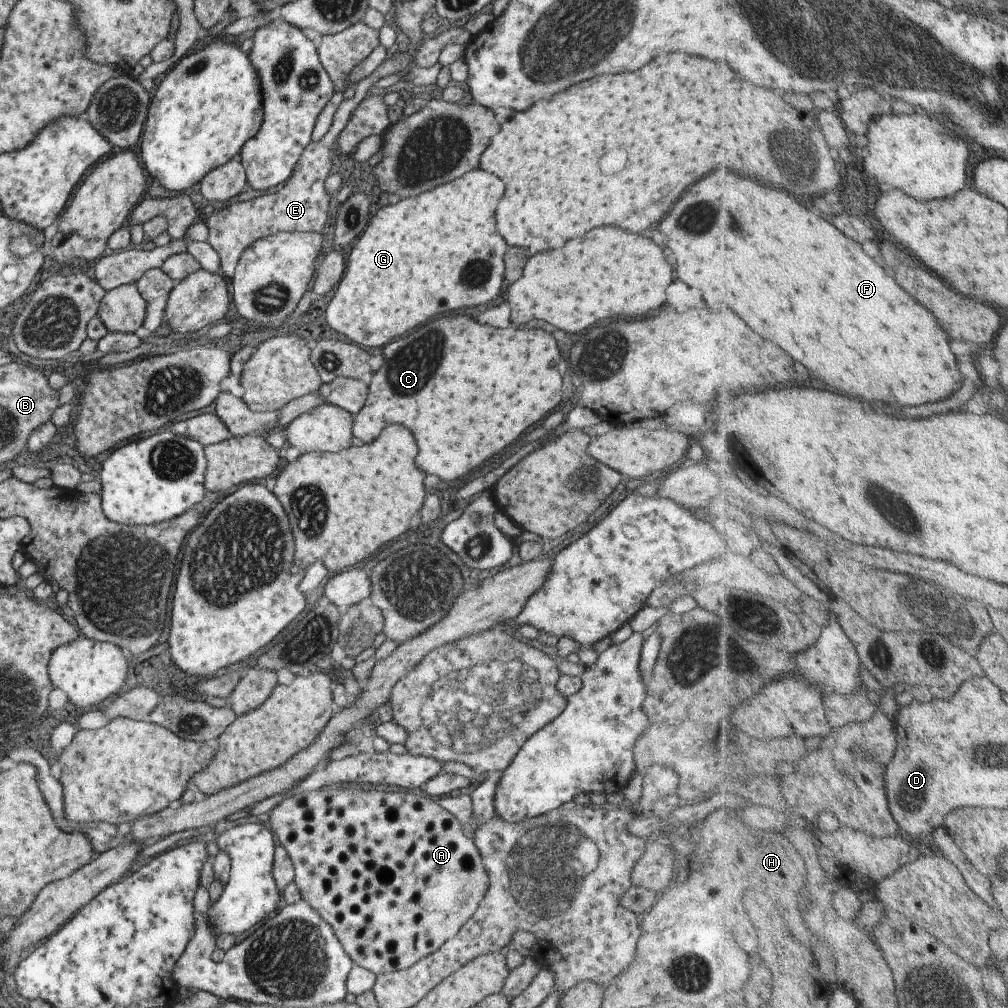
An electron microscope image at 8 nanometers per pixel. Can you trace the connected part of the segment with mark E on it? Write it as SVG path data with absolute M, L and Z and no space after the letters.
M403 52L393 53L389 60L381 63L379 68L374 69L369 76L358 80L352 98L342 100L339 108L335 110L331 130L320 140L310 141L307 144L294 164L291 178L280 190L272 195L255 197L250 201L235 201L232 204L224 205L221 209L207 216L205 223L208 228L208 237L205 241L217 252L221 266L220 273L225 278L231 278L240 252L255 239L276 232L309 231L319 233L326 230L325 218L327 218L327 205L330 195L325 194L325 190L323 190L323 180L327 178L331 166L329 160L330 144L333 144L333 140L335 140L341 128L345 126L353 109L364 99L366 91L375 82L377 83L376 80L380 78L379 83L383 83L385 78L391 76L391 74L406 72L409 64L412 64L412 62L407 54Z

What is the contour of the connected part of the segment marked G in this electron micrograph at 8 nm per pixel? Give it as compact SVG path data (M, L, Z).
M475 168L449 184L437 185L431 192L379 208L347 254L343 276L334 286L333 297L324 310L326 323L345 340L375 348L401 337L435 314L491 302L503 282L505 242L495 232L493 222L493 210L501 194L503 184L495 176Z

